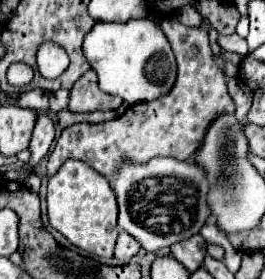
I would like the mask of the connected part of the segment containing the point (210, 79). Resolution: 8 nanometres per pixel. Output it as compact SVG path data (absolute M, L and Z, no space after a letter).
M165 17L161 29L167 35L177 59L177 79L171 91L159 99L131 105L123 115L107 123L77 123L63 129L49 155L47 175L55 175L67 159L85 161L105 177L117 177L125 161L133 165L145 165L153 157L187 161L201 145L209 121L213 121L213 117L221 111L235 111L233 99L227 93L225 75L213 61L207 35L209 27L211 23L207 17L203 17L199 27L185 27L175 17Z

